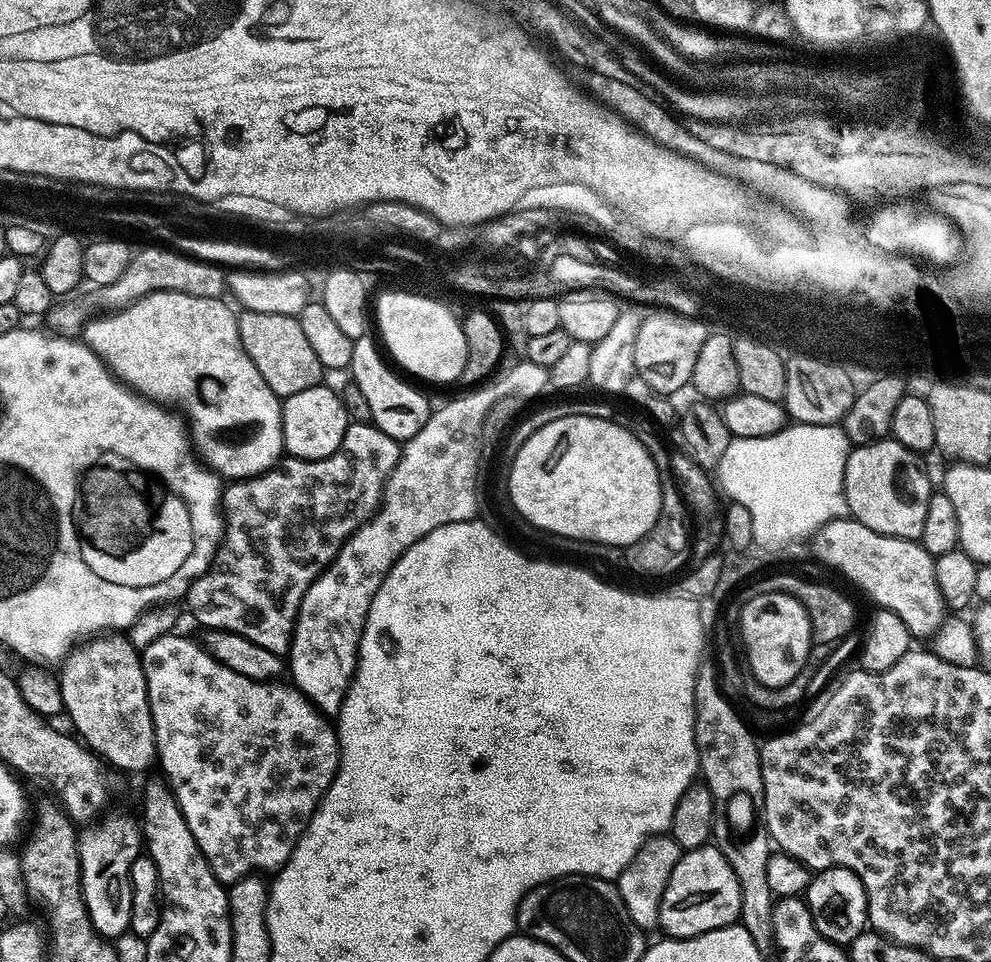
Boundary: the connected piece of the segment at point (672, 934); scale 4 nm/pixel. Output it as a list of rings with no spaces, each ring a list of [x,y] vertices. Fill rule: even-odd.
[[[705,846],[703,848],[689,848],[683,853],[674,866],[674,874],[670,874],[670,882],[666,882],[666,890],[662,894],[660,903],[659,931],[665,937],[674,940],[694,938],[698,934],[706,934],[710,930],[718,930],[722,926],[730,926],[740,919],[740,883],[719,847]]]

